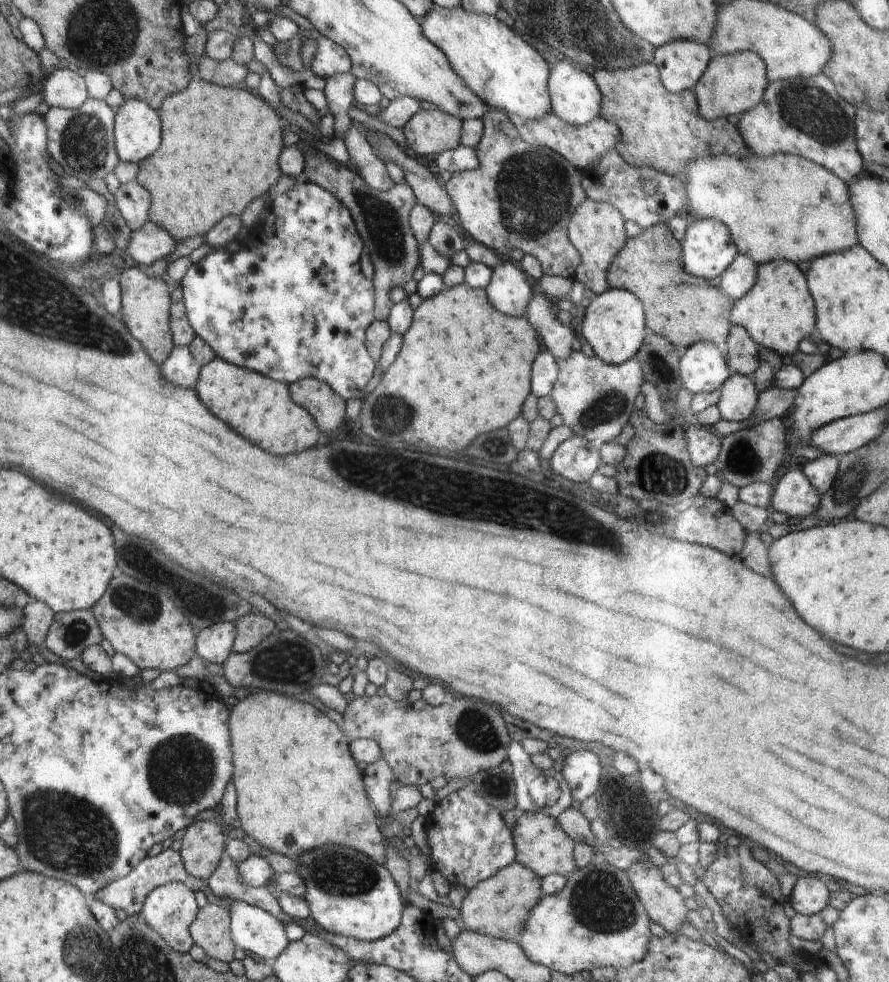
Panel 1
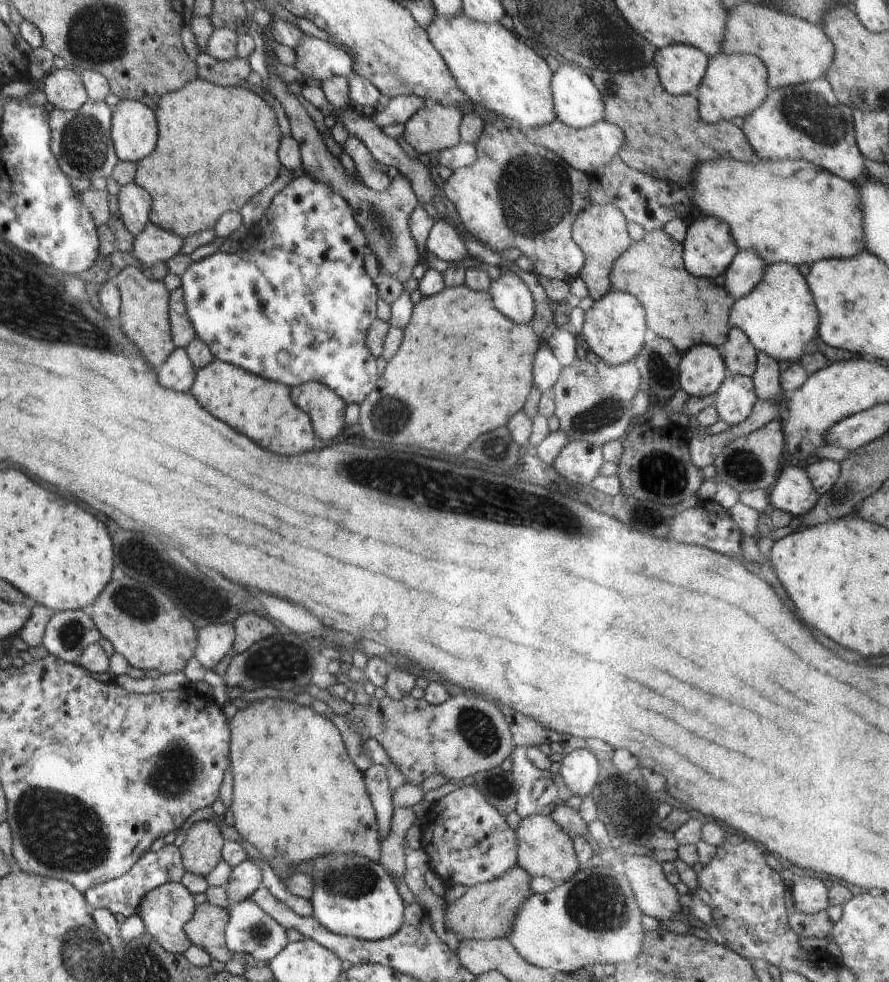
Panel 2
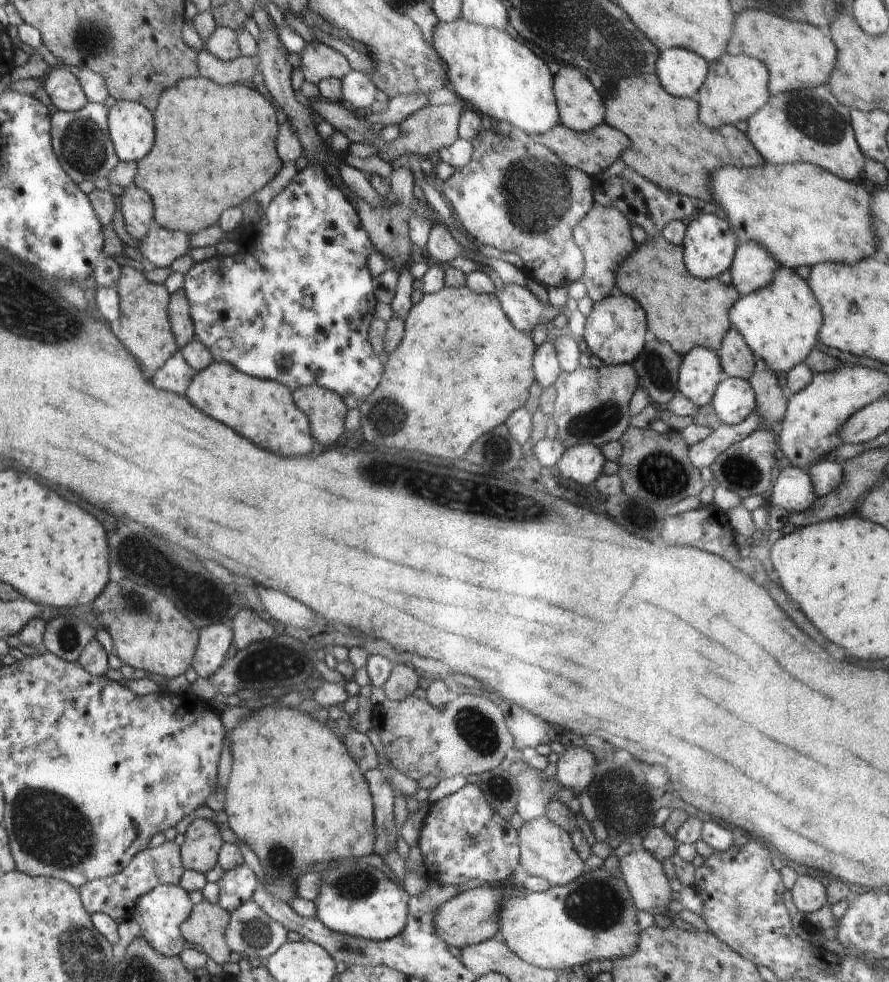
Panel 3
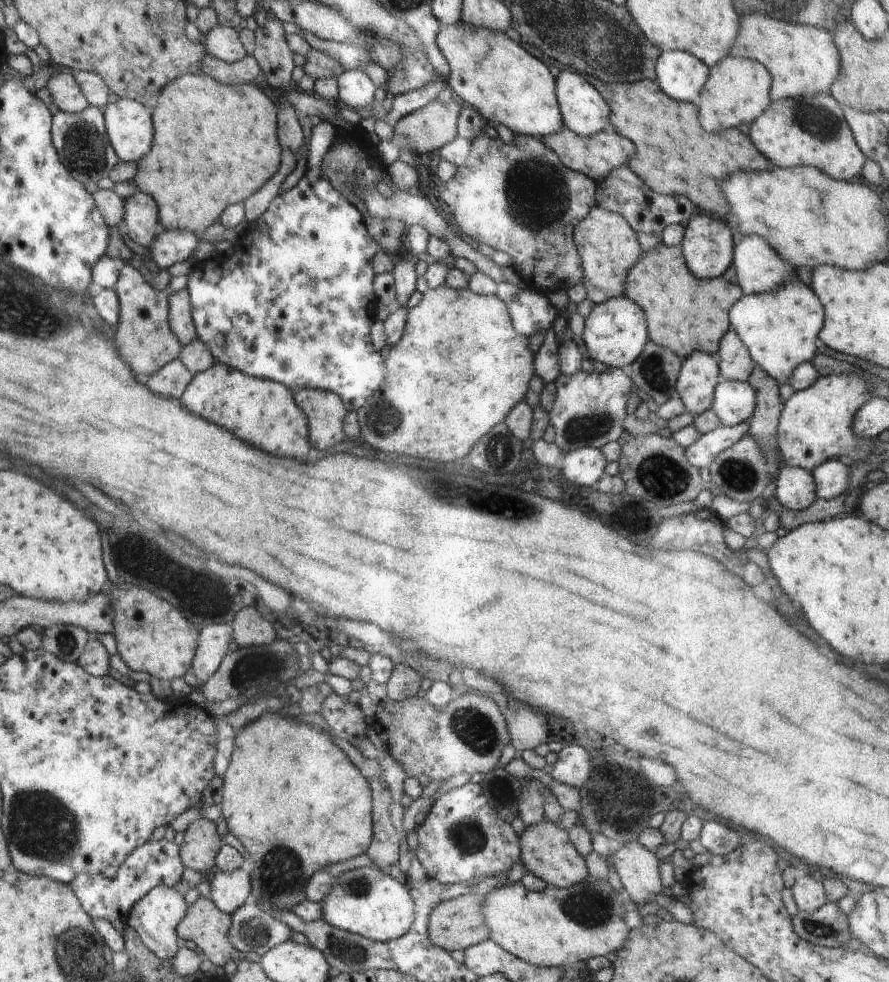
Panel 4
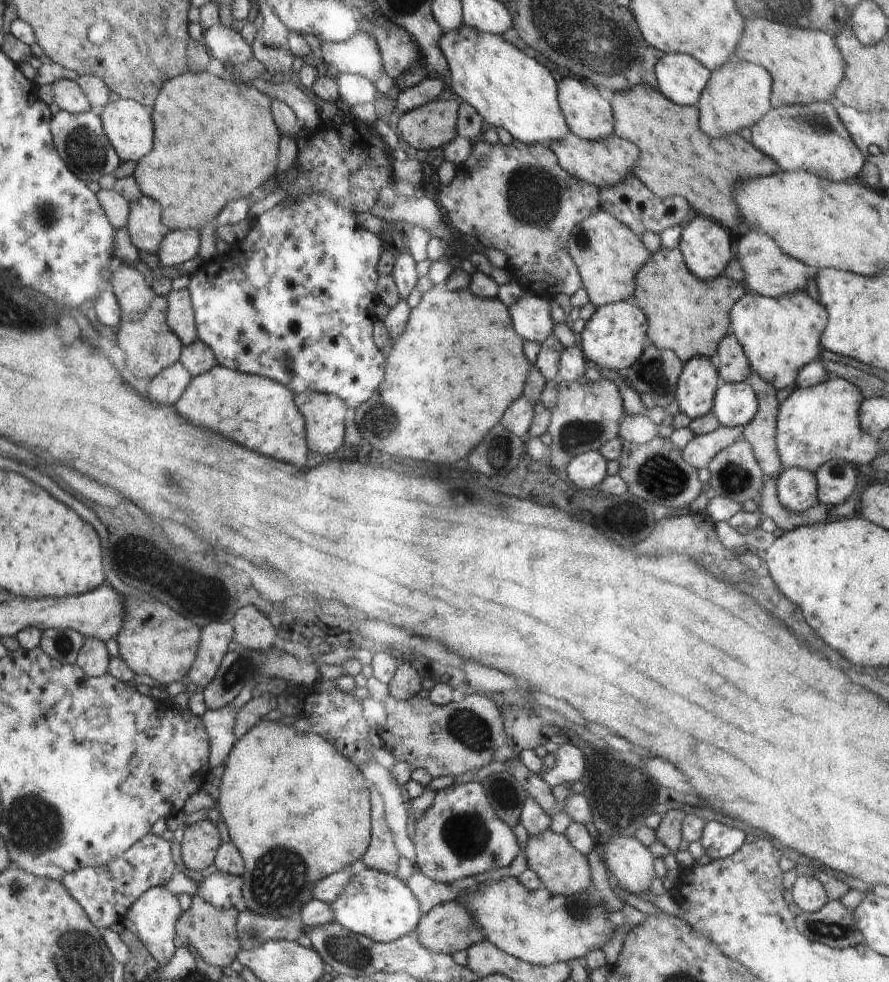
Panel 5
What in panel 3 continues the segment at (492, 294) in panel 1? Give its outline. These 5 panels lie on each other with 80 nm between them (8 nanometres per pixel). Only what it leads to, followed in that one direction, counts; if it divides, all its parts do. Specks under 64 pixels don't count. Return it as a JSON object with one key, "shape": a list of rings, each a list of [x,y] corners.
{"shape":[[[504,284],[503,289],[496,290],[495,295],[502,304],[508,320],[519,331],[531,333],[538,324],[551,326],[553,318],[560,314],[548,302],[542,302],[526,286]]]}

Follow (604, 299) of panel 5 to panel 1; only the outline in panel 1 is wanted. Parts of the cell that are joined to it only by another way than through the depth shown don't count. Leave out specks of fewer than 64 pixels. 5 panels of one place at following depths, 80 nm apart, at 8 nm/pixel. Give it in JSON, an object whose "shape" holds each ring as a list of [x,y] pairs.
{"shape":[[[586,198],[583,203],[580,203],[570,217],[568,236],[581,258],[574,281],[582,283],[585,288],[590,288],[594,294],[602,294],[608,289],[606,284],[608,266],[616,254],[623,249],[628,238],[624,231],[624,223],[621,212],[615,206],[607,202],[596,202],[591,198]]]}

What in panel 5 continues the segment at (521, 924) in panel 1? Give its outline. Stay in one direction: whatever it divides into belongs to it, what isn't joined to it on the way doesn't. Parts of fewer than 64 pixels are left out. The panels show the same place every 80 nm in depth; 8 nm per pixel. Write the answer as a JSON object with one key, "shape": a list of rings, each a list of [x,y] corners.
{"shape":[[[463,901],[440,903],[419,920],[420,942],[430,950],[453,955],[485,940],[484,933]]]}

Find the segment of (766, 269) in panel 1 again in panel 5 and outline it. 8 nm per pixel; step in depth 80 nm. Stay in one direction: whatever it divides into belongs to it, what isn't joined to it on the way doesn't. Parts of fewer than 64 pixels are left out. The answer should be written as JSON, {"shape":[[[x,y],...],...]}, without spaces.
{"shape":[[[806,290],[779,297],[765,297],[748,291],[735,302],[729,319],[732,324],[728,333],[732,333],[742,345],[752,370],[766,382],[771,382],[778,391],[795,388],[801,368],[819,358],[821,336],[827,327],[828,313]]]}

